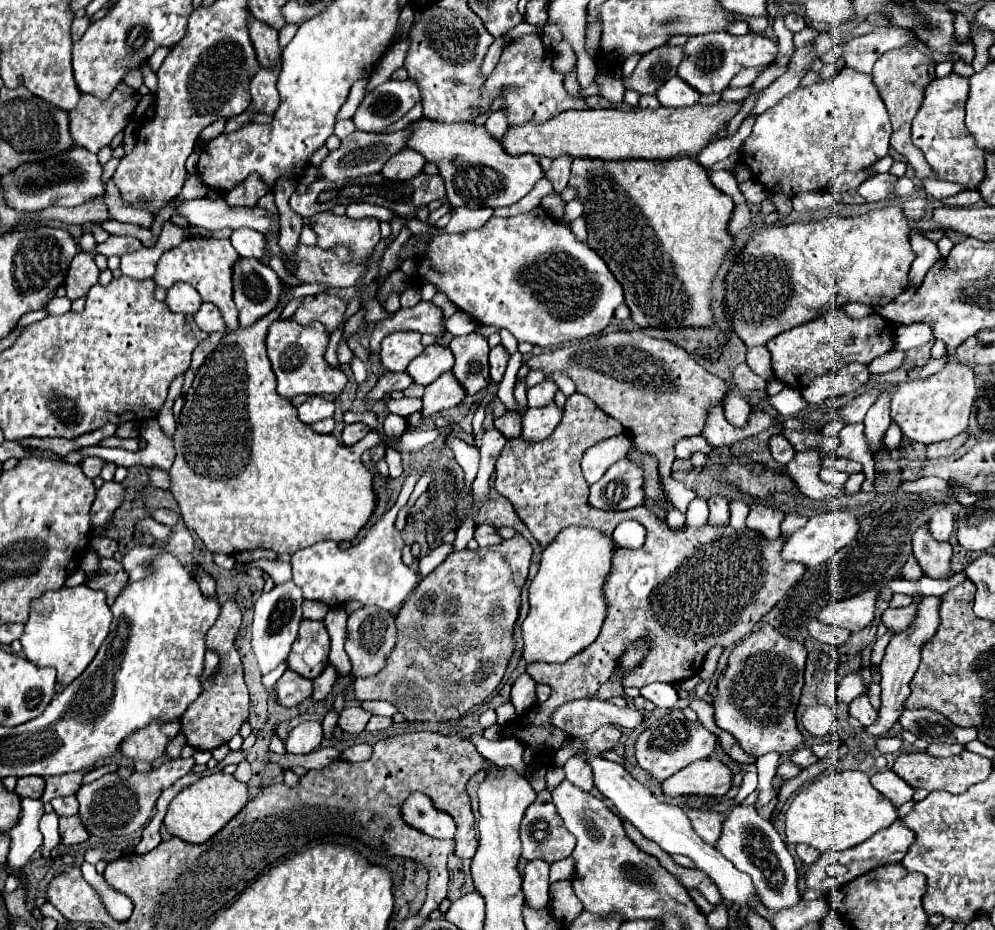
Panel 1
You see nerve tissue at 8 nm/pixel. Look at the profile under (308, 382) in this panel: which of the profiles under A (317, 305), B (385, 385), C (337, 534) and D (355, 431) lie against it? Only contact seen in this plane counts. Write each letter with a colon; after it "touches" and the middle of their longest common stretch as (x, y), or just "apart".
A: touches (312, 323)
B: apart
C: touches (271, 364)
D: apart

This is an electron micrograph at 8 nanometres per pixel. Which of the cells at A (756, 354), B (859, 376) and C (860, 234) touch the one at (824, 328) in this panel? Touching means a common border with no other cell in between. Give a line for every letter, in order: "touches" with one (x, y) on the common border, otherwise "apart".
A: touches (770, 361)
B: touches (834, 372)
C: touches (803, 322)

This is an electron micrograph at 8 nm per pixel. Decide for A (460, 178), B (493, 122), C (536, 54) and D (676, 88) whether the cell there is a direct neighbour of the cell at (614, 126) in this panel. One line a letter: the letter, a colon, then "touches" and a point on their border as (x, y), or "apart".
A: touches (516, 155)
B: touches (503, 132)
C: touches (550, 117)
D: touches (679, 107)

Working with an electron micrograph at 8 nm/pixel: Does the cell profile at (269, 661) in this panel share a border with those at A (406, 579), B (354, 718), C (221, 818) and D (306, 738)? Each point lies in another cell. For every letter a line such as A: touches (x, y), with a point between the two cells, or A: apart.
A: touches (299, 587)
B: apart
C: apart
D: apart

